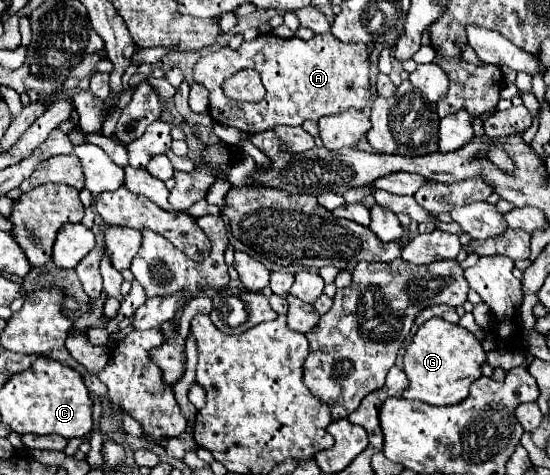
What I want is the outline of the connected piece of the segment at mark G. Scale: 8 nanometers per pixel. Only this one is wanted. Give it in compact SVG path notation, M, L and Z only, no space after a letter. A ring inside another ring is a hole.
M431 318L425 324L419 326L417 334L413 336L411 344L407 346L405 352L405 374L409 378L409 388L407 392L403 392L403 398L407 400L421 400L425 404L433 404L433 406L449 406L449 404L459 404L461 400L467 398L469 394L469 386L473 380L477 380L481 376L481 364L485 362L485 350L481 348L479 340L475 338L475 334L471 334L469 330L465 330L459 324L451 324L439 318Z

